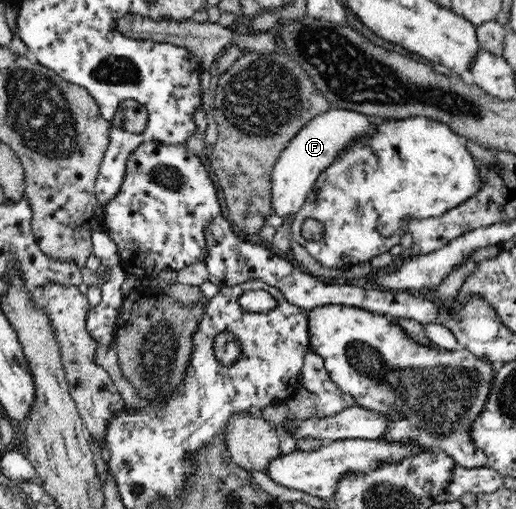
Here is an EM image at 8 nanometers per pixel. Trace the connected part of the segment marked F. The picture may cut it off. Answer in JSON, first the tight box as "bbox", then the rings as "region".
{"bbox":[271,109,375,217],"region":[[[329,109],[302,127],[280,153],[271,172],[272,209],[278,217],[295,217],[303,208],[317,176],[358,137],[375,131],[374,118],[346,109]]]}

